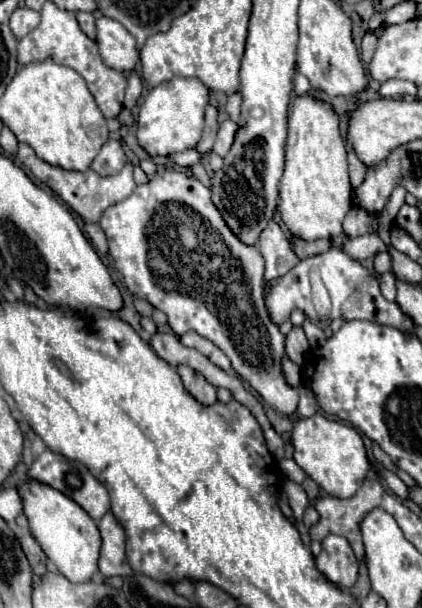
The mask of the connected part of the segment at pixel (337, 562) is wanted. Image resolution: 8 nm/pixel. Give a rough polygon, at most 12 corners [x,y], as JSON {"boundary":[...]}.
{"boundary":[[329,535],[317,569],[349,589],[359,561],[345,537]]}

